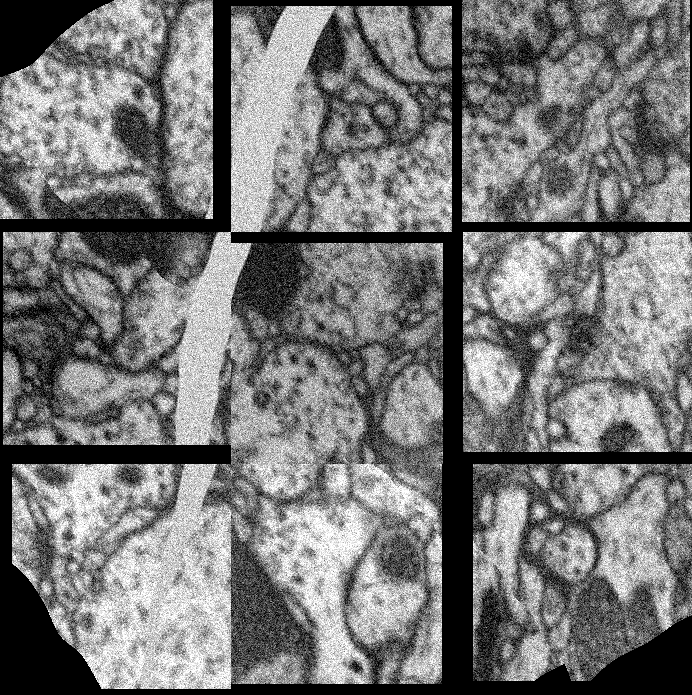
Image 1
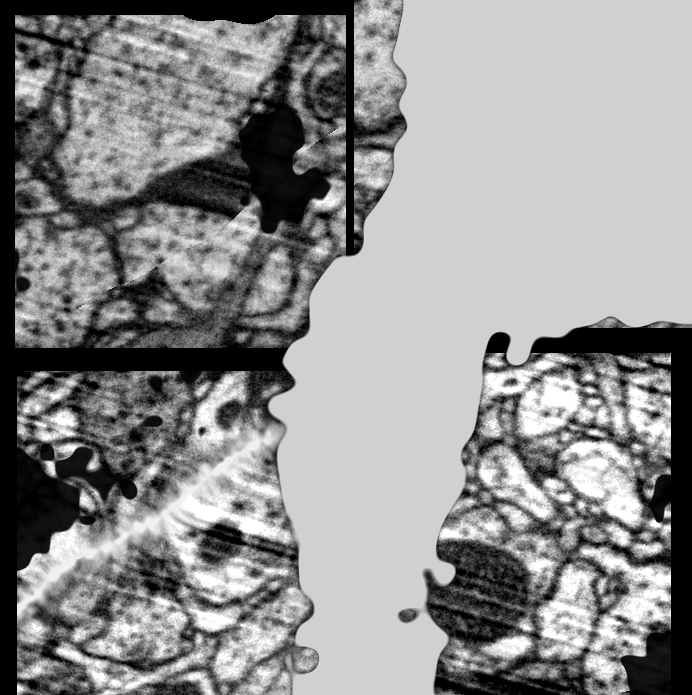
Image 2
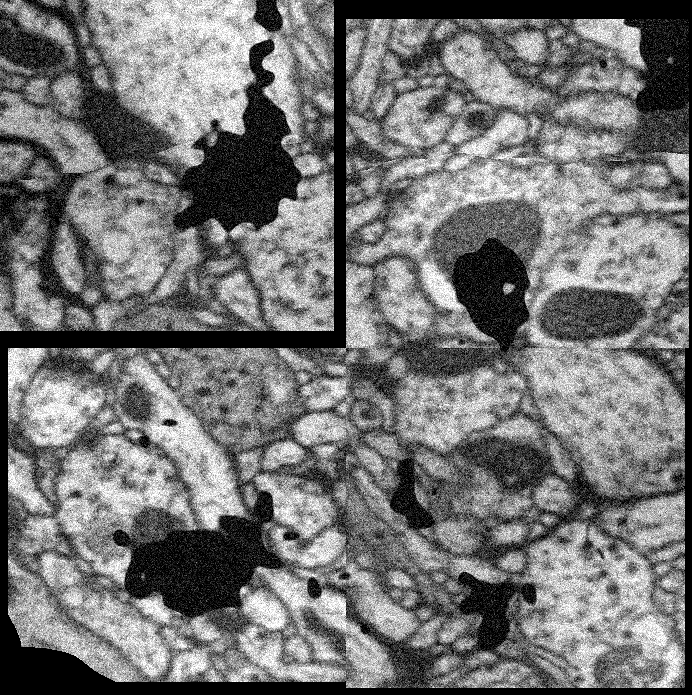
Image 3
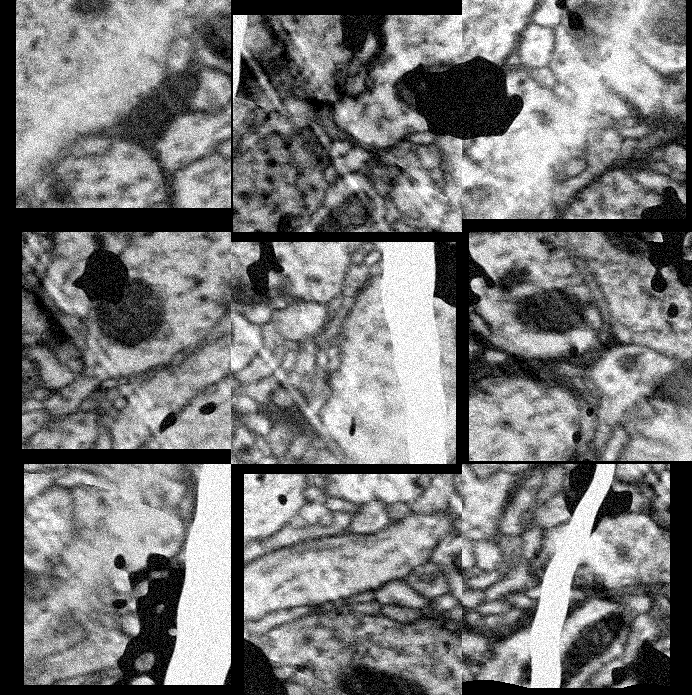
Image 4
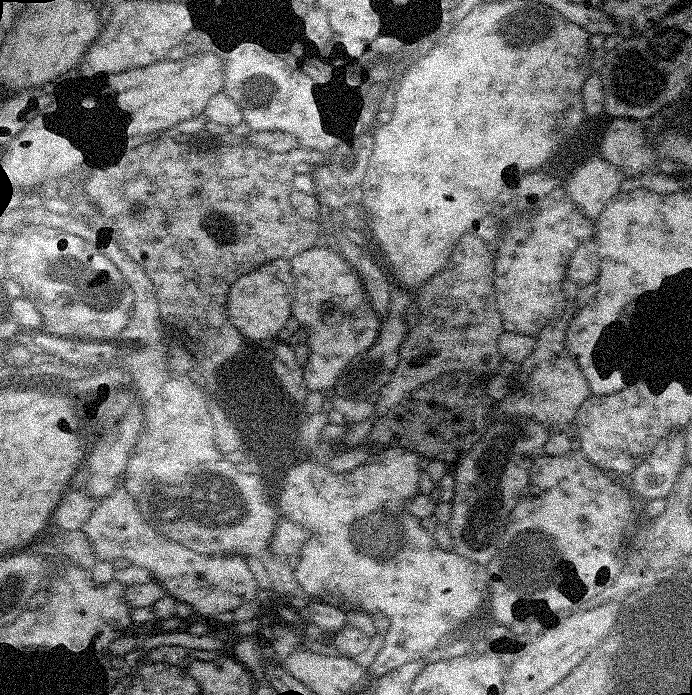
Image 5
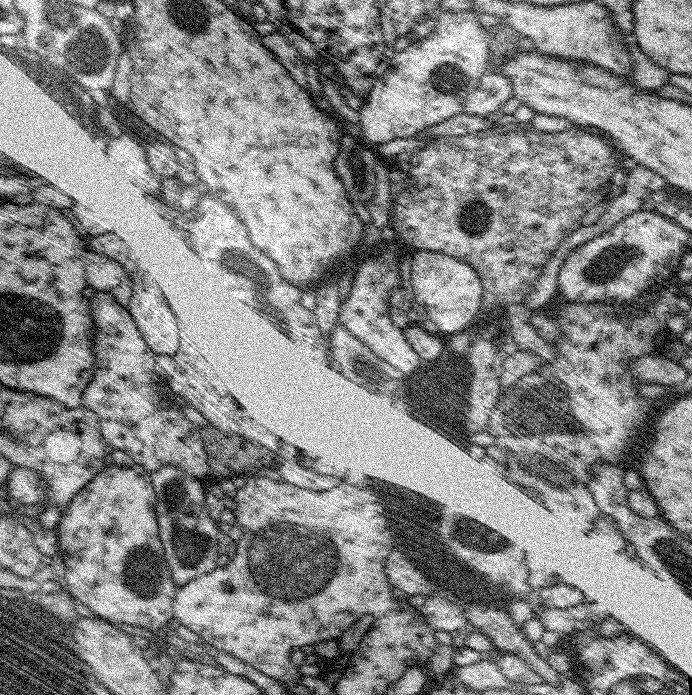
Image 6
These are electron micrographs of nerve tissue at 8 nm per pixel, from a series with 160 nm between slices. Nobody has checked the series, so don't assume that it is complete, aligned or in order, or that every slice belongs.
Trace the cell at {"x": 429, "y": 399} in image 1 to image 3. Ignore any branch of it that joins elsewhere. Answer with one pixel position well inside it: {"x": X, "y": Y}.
{"x": 320, "y": 394}

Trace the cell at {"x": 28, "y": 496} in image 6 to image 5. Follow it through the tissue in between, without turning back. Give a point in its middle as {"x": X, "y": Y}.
{"x": 653, "y": 479}

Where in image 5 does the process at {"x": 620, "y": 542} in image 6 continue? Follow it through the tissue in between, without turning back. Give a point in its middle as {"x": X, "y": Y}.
{"x": 117, "y": 530}

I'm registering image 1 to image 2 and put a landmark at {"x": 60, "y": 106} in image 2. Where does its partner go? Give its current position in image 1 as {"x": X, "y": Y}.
{"x": 133, "y": 515}

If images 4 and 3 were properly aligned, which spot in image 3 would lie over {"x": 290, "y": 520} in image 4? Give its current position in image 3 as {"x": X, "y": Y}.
{"x": 614, "y": 62}

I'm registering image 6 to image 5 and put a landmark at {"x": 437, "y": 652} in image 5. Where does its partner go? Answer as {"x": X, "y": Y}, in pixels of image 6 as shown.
{"x": 239, "y": 671}

